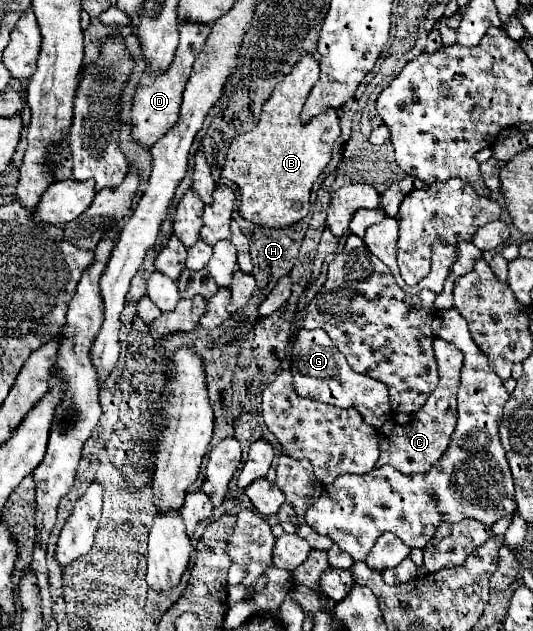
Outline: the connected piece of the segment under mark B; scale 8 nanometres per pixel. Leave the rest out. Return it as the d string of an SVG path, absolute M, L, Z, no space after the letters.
M314 56L304 58L276 86L262 108L260 122L250 134L238 136L226 154L222 176L232 180L240 190L240 216L264 228L284 228L300 222L310 208L310 190L314 180L330 162L332 144L340 136L336 110L318 114L308 124L300 122L300 110L310 90L318 82L320 70Z

